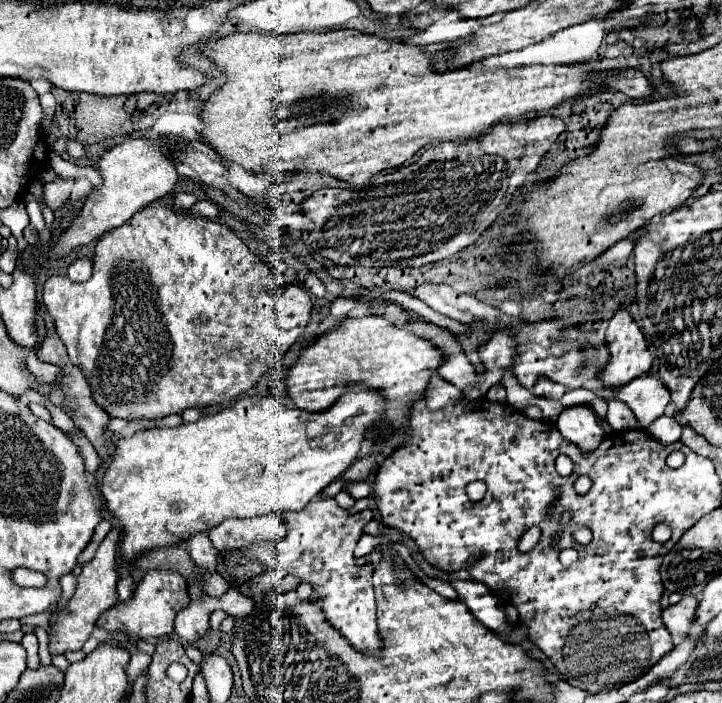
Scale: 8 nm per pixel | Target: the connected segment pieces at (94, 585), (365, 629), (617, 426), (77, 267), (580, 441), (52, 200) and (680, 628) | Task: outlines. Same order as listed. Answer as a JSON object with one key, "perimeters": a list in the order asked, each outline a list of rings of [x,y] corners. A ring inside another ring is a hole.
{"perimeters":[[[[111,530],[105,540],[101,542],[99,550],[95,552],[93,560],[83,564],[81,574],[77,576],[77,588],[71,600],[63,610],[51,614],[49,626],[49,652],[51,654],[65,654],[67,650],[81,650],[85,640],[91,636],[97,618],[117,604],[117,544],[119,544],[119,530]]],[[[313,498],[305,510],[283,514],[289,534],[277,542],[257,542],[245,550],[245,554],[253,560],[259,560],[267,566],[267,570],[285,568],[289,574],[303,578],[303,582],[313,584],[315,592],[319,592],[317,606],[323,608],[327,620],[337,628],[359,652],[363,654],[381,654],[381,638],[377,636],[375,622],[375,594],[371,584],[373,566],[357,566],[353,558],[353,550],[363,534],[363,526],[371,522],[371,510],[363,510],[355,516],[347,516],[343,508],[337,506],[335,498]],[[319,558],[323,562],[321,570],[313,570],[313,560]]],[[[619,400],[611,402],[609,412],[607,412],[607,420],[615,431],[627,431],[638,427],[631,408],[625,402],[619,402]]],[[[83,256],[77,258],[71,266],[69,266],[69,278],[73,282],[83,282],[91,276],[91,268],[93,268],[93,258],[91,256]]],[[[575,406],[565,410],[555,426],[561,436],[567,442],[577,444],[583,454],[597,450],[605,438],[605,430],[597,424],[595,412],[589,406]]],[[[74,179],[55,181],[44,185],[44,204],[53,211],[61,207],[70,197],[74,185]]],[[[683,596],[679,604],[671,604],[663,610],[663,624],[671,634],[687,632],[693,626],[693,612],[697,610],[695,596]]]]}

